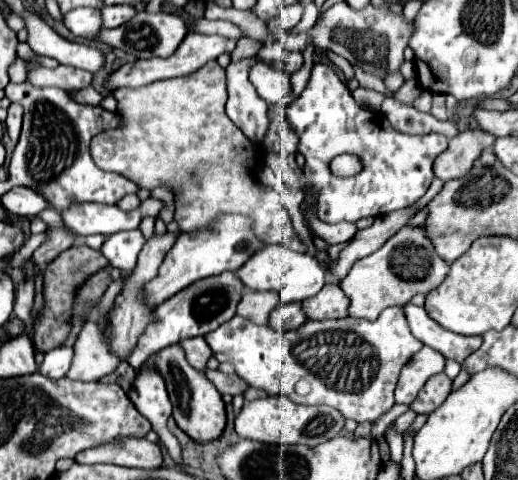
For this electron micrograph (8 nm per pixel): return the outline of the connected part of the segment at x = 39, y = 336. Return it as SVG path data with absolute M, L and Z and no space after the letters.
M73 245L71 249L67 249L67 253L61 253L47 269L45 269L45 311L39 319L39 323L35 325L35 349L37 351L49 351L59 347L67 333L69 333L69 311L71 311L71 303L73 303L73 295L75 289L95 271L99 271L101 267L107 265L107 259L101 257L99 251L89 249L87 245Z

